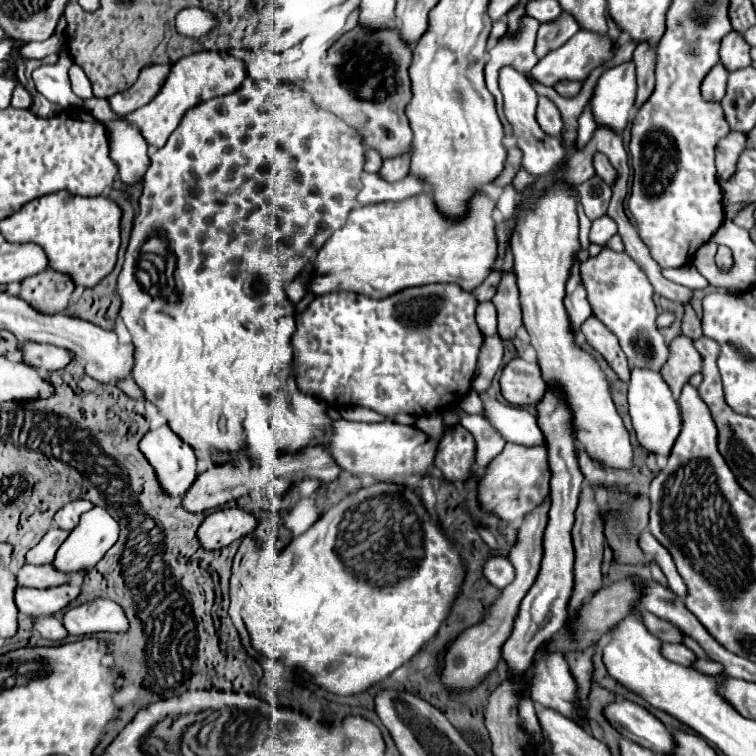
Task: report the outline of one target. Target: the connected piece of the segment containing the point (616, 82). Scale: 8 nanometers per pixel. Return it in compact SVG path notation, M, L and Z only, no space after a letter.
M624 62L606 70L590 98L590 110L596 126L606 126L616 134L622 134L628 114L636 100L636 68L632 62Z

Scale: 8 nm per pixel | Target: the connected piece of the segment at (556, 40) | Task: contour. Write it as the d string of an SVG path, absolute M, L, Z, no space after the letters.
M562 14L560 20L554 20L552 24L542 24L536 34L536 46L534 46L536 56L542 58L552 48L560 48L560 44L564 44L564 40L572 38L578 30L580 28L578 28L576 20L572 20L572 16L568 16L568 14Z

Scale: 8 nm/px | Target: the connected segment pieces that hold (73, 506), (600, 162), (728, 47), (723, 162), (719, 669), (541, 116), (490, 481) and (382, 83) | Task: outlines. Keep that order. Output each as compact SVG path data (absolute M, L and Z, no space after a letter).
M72 500L72 502L68 502L64 508L60 508L60 510L56 512L54 522L56 522L58 528L64 528L64 530L70 532L70 530L76 528L80 516L82 516L84 512L88 512L90 508L94 508L94 504L88 502L88 500Z
M596 152L594 154L594 160L592 160L592 164L594 164L594 170L596 170L596 174L608 184L608 186L612 186L612 180L616 178L616 170L612 168L612 164L610 164L610 160L602 154L602 152Z
M732 30L728 36L724 36L720 46L720 62L728 72L734 72L752 64L750 44L744 40L742 34Z
M730 132L716 146L716 176L720 182L726 182L736 172L736 162L746 148L746 134Z
M696 658L692 668L702 672L702 674L706 674L706 676L720 676L720 674L724 674L724 666L714 662L714 660L710 660L710 658Z
M540 96L540 106L538 106L538 124L540 128L550 134L550 136L560 136L562 132L562 118L560 118L560 112L556 108L556 104L546 98L546 96Z
M508 442L504 450L482 470L478 478L478 504L484 512L504 522L520 524L520 520L550 494L550 472L546 448L524 448Z
M354 28L320 52L320 60L308 68L312 78L304 76L304 82L298 86L310 92L312 102L320 110L330 112L356 128L366 148L378 150L384 160L396 158L408 154L412 142L412 130L404 114L404 106L412 96L408 80L410 60L412 50L400 44L396 30L368 32Z

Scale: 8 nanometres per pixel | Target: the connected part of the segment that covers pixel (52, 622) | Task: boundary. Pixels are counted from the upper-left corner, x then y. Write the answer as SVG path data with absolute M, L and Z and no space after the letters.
M44 616L44 618L38 618L36 624L34 624L34 630L42 636L42 638L48 638L48 640L64 640L68 636L66 628L62 626L62 622L54 616Z

